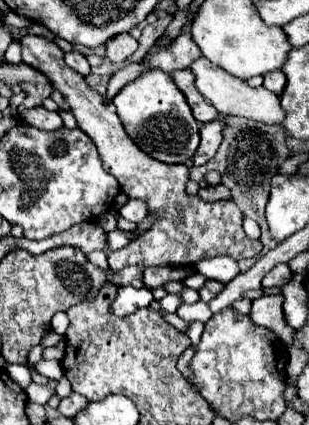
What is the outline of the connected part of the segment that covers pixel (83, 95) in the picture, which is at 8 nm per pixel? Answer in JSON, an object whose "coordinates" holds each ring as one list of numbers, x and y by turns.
{"coordinates":[[23,36,23,62,31,64,33,68,41,68,51,76,55,90,63,92,69,102,69,110,75,114,79,128,95,142,103,166,111,172,120,189,129,198,138,198,146,202,148,212,155,216,153,226,133,240,129,246,107,254,108,264,113,272,119,272,125,266,193,266,203,258,229,254,235,260,253,258,261,252,261,242,247,238,243,232,243,212,237,208,233,200,219,200,219,202,205,202,197,194,187,194,185,186,189,182,189,166,185,164,165,164,143,150,137,148,135,142,129,140,117,112,115,104,105,96,97,94,85,84,85,78,79,76,75,70,63,64,63,50,41,36]]}

